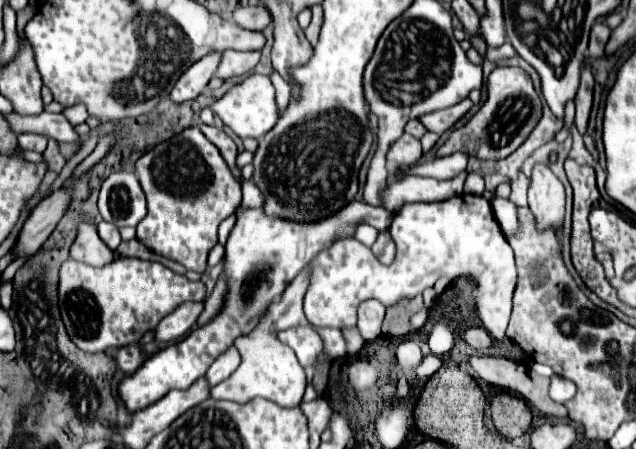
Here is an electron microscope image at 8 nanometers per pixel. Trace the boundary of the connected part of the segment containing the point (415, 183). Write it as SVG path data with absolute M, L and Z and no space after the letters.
M466 173L456 179L438 181L432 177L404 177L402 181L392 181L382 195L382 207L388 211L400 211L406 203L414 201L444 201L452 195L462 195Z

